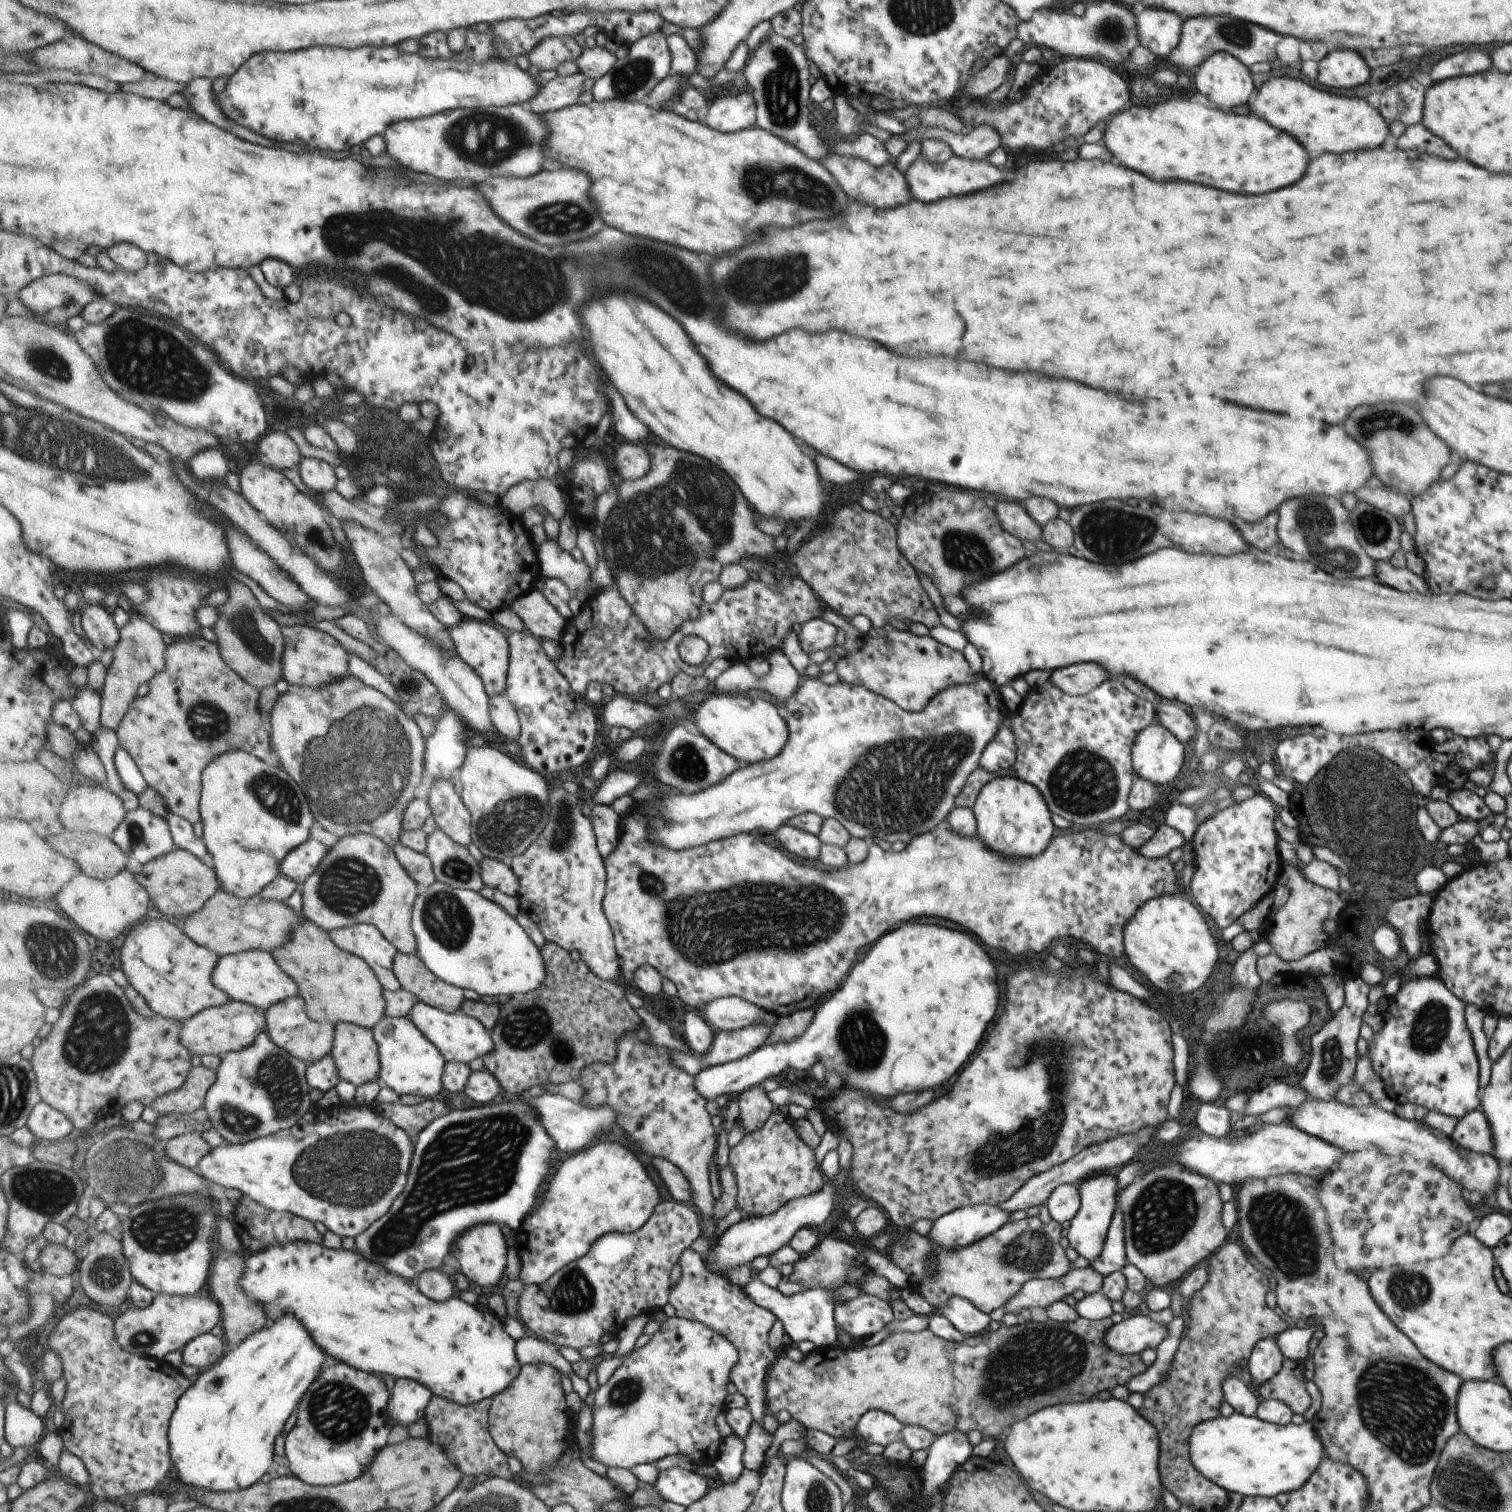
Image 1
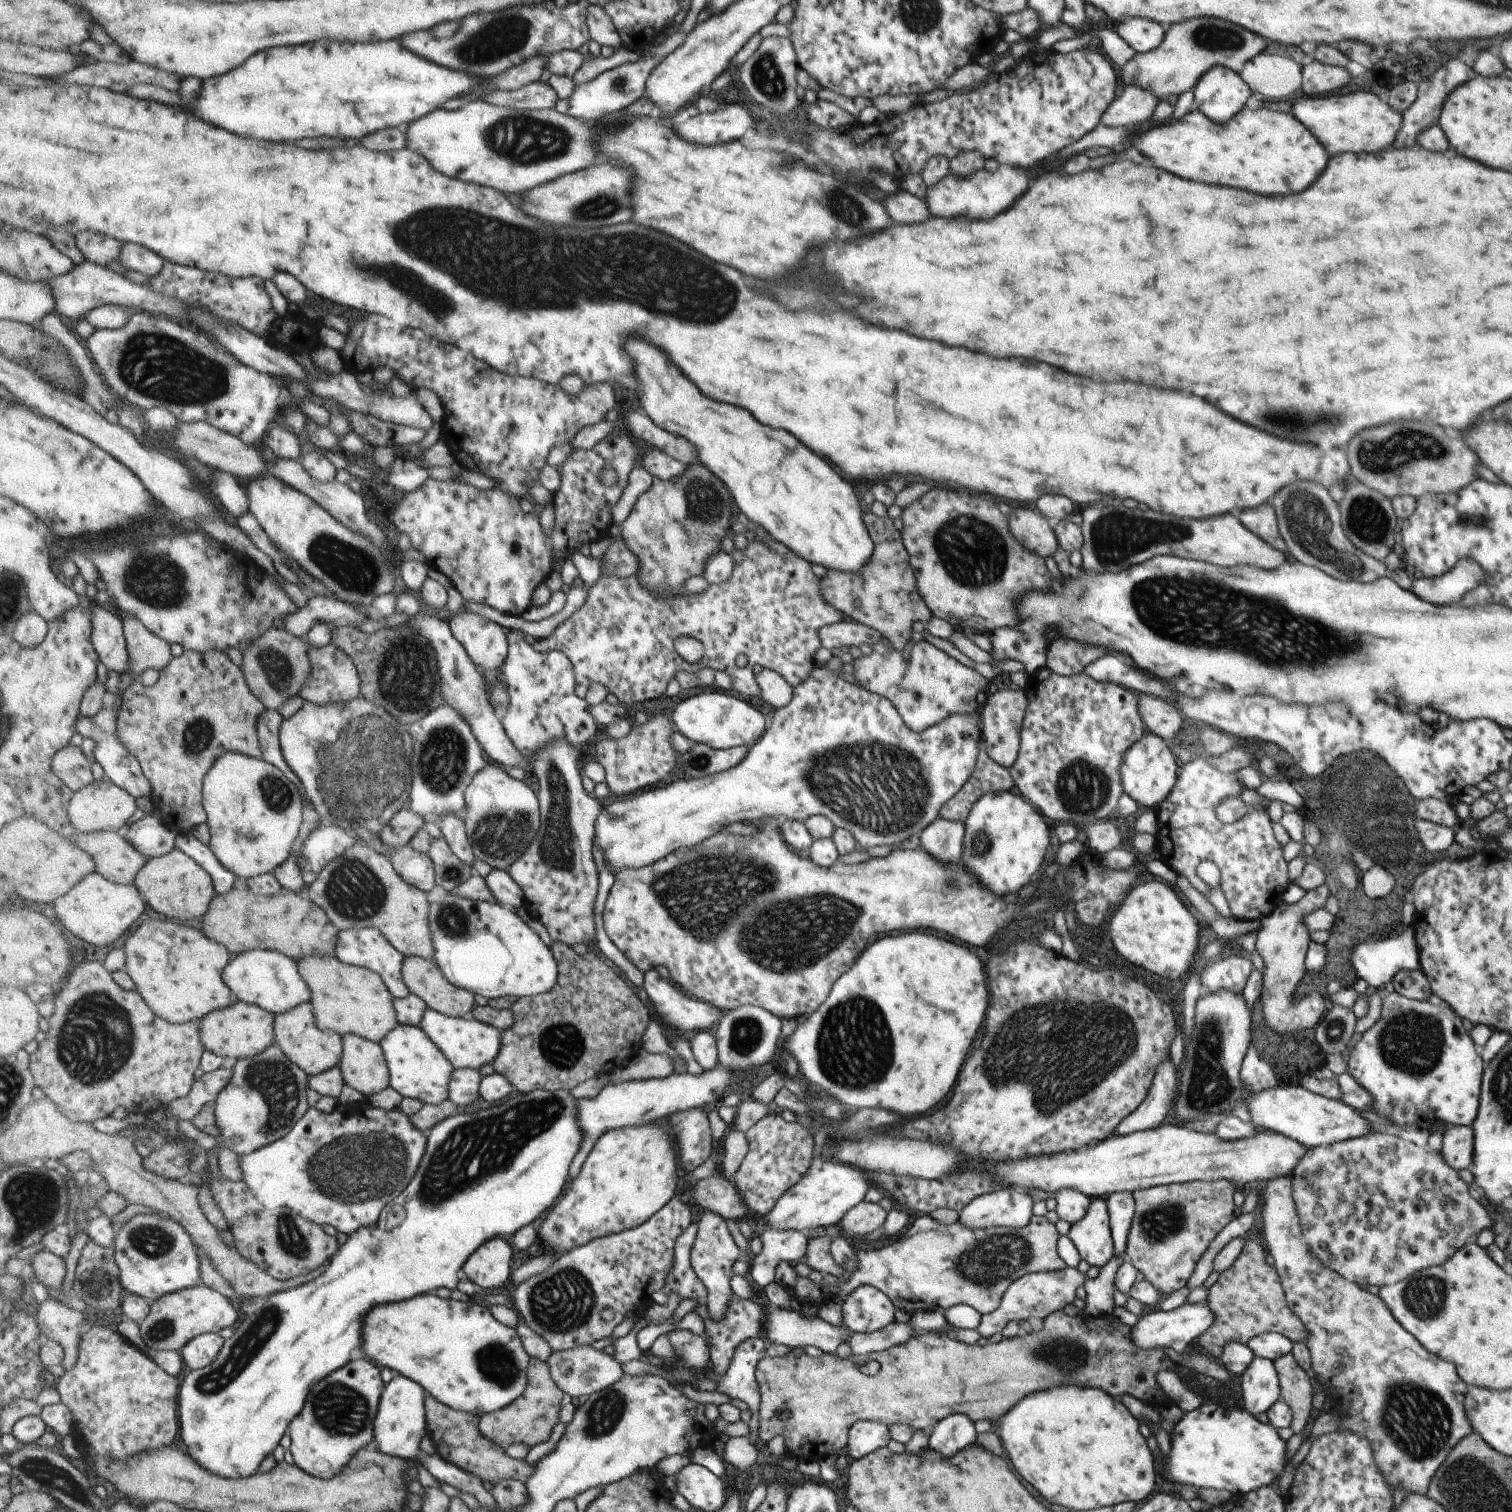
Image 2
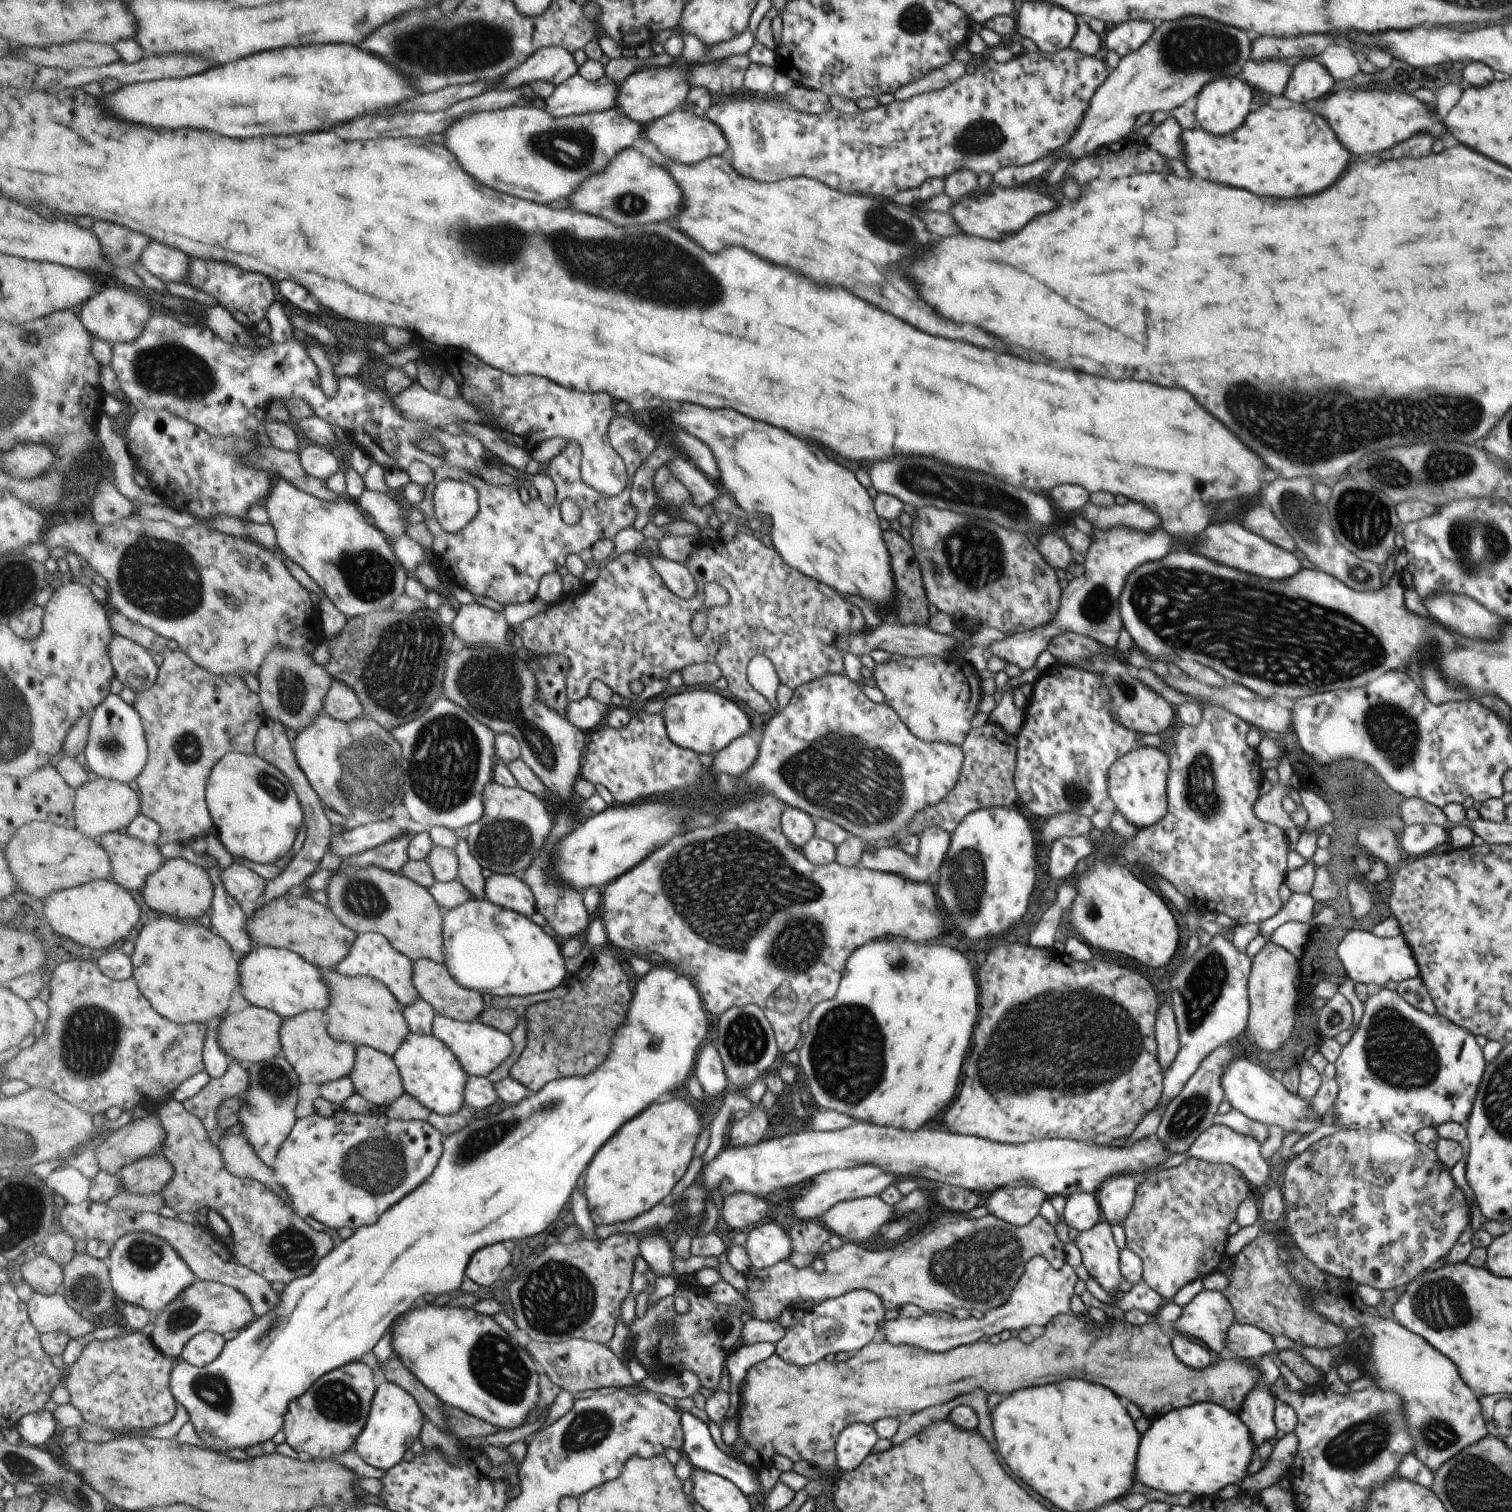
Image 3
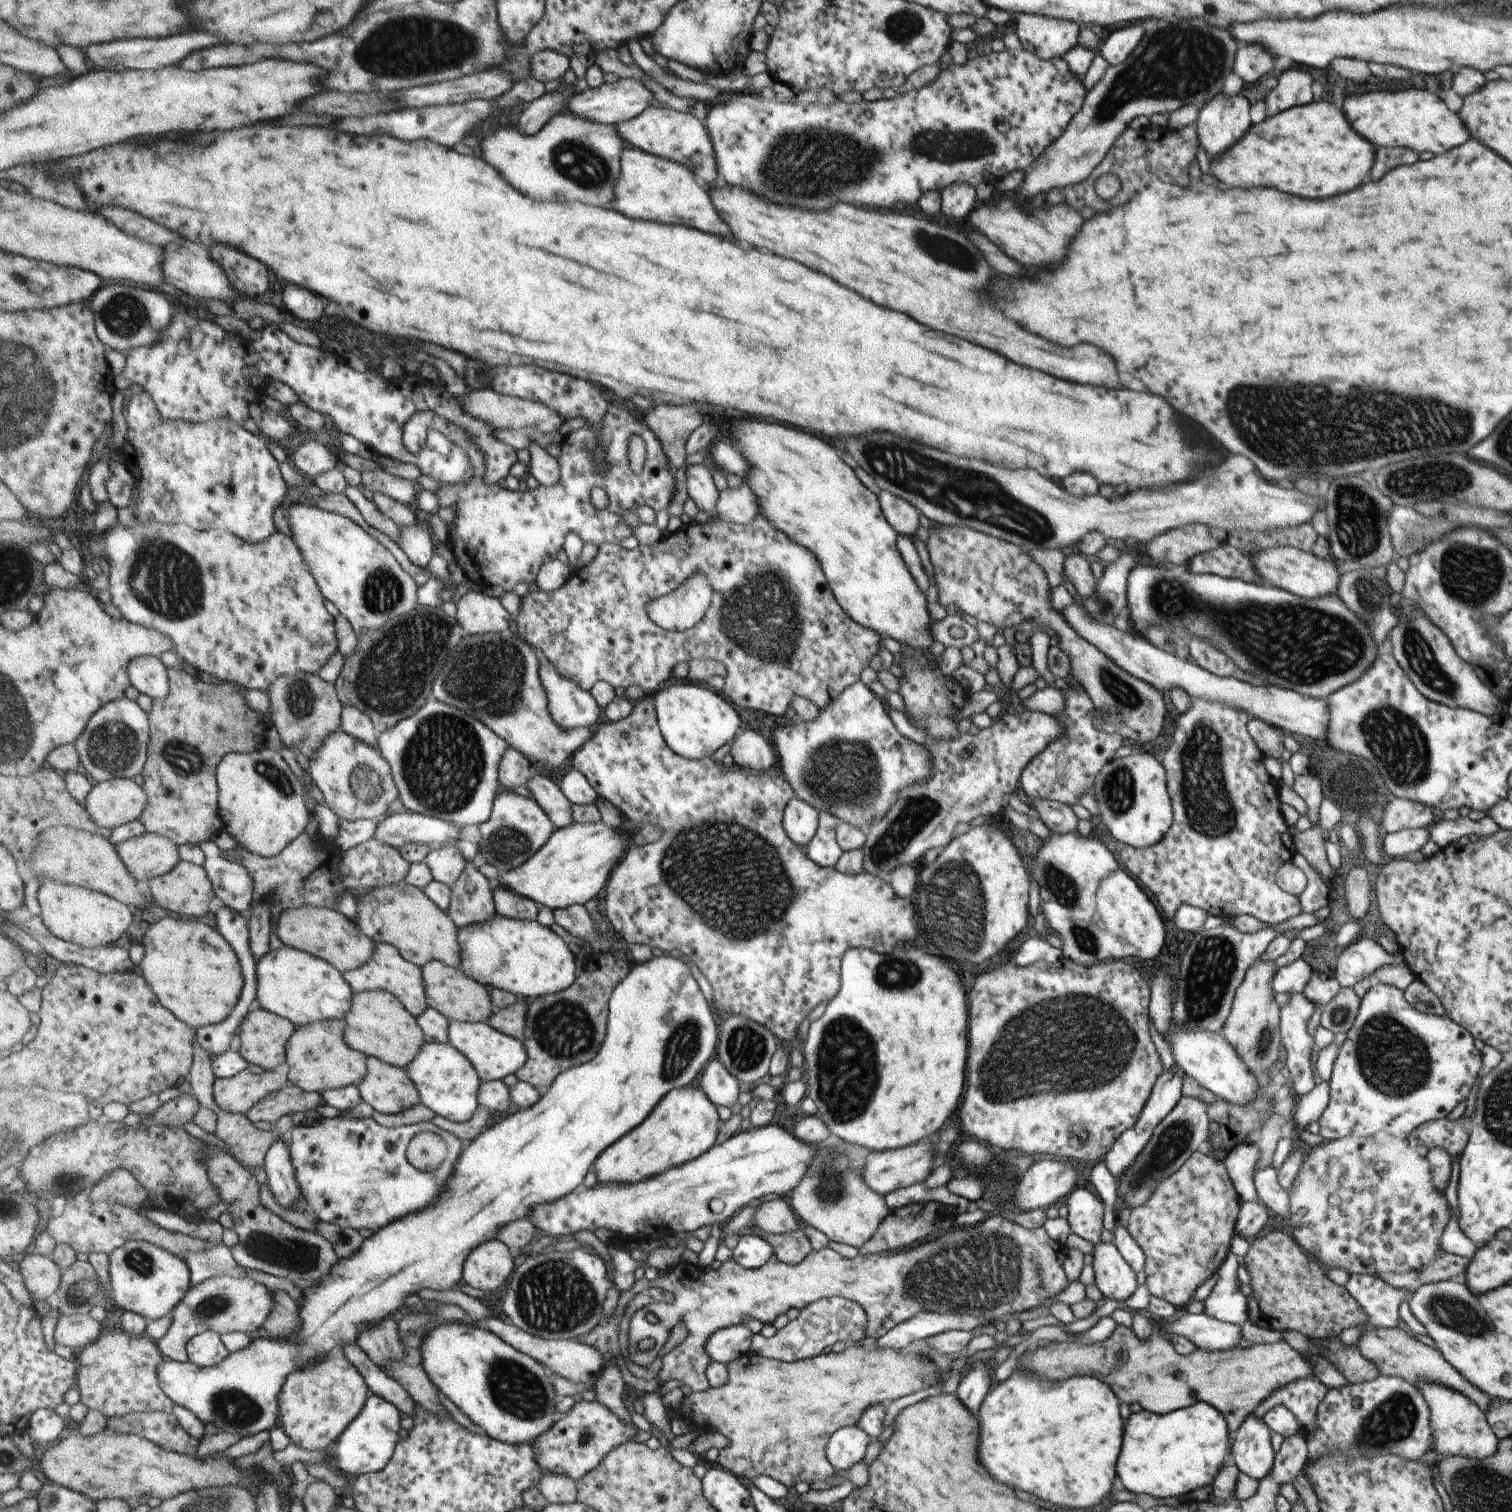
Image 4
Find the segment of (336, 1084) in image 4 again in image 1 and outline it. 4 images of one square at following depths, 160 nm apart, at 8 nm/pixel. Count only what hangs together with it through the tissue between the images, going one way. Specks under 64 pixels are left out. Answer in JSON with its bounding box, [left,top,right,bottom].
[266,996,335,1064]

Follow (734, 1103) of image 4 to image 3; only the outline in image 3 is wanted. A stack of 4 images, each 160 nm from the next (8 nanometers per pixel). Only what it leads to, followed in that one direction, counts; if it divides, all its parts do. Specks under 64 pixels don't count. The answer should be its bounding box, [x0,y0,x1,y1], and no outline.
[693,1043,729,1098]

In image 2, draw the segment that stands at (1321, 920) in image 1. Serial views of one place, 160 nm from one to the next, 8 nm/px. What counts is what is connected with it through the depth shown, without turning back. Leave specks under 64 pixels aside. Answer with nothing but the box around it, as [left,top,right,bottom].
[1254,884,1329,1034]

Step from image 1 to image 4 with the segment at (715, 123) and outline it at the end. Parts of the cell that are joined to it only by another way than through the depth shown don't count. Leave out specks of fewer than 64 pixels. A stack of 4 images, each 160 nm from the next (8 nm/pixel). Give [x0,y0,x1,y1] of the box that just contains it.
[617,106,726,189]

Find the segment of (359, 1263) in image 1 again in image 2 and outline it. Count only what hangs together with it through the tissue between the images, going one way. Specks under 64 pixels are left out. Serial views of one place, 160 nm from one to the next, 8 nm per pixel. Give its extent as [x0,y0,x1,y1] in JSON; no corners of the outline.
[362,1294,531,1416]

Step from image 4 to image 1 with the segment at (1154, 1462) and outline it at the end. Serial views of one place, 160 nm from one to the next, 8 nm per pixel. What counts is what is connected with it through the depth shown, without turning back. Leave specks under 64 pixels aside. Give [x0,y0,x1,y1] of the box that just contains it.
[1188,1413,1324,1497]

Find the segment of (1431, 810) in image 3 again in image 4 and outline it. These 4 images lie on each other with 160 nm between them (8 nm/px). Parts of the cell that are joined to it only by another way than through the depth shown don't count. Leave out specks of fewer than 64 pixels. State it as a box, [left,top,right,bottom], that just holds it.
[1379,797,1433,834]

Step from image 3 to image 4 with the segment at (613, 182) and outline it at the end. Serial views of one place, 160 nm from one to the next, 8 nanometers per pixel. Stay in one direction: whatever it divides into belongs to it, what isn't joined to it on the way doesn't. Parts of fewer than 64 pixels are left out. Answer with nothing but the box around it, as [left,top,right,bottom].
[615,146,733,240]

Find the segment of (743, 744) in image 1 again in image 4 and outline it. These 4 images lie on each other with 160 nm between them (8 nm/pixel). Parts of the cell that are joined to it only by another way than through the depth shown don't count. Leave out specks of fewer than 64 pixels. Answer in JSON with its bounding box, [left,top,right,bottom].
[654,681,739,759]

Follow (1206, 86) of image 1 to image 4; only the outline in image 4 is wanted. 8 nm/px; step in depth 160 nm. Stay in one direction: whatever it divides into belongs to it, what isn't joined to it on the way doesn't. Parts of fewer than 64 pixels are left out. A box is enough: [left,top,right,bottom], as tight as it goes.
[1193,92,1252,159]

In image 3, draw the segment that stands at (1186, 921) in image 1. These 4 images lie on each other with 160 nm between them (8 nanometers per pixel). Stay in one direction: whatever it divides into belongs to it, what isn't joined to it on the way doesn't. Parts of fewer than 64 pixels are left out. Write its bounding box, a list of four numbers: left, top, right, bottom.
[1069,860,1177,968]

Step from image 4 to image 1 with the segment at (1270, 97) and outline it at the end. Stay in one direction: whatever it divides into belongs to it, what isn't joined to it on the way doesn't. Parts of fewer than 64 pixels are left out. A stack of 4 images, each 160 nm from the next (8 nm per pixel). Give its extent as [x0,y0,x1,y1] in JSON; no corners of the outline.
[1316,48,1371,89]

